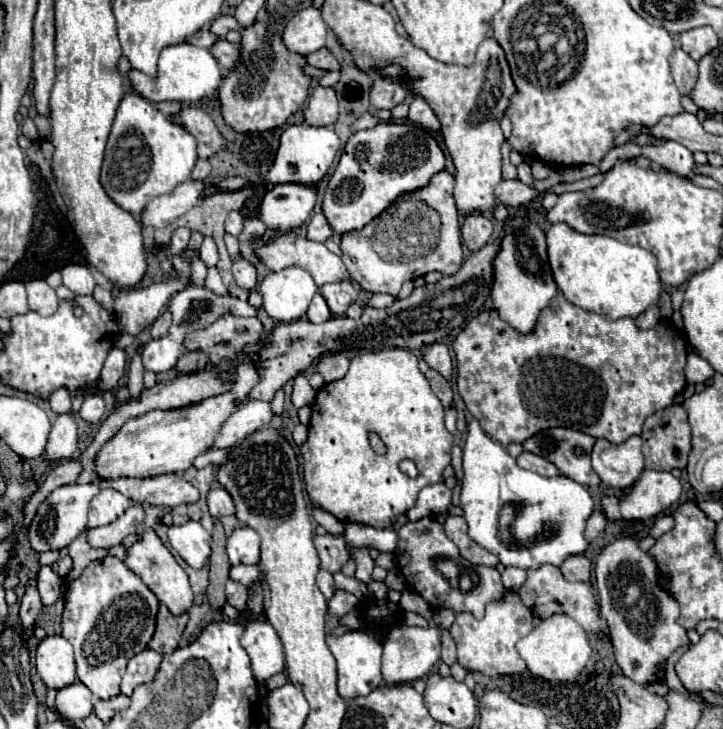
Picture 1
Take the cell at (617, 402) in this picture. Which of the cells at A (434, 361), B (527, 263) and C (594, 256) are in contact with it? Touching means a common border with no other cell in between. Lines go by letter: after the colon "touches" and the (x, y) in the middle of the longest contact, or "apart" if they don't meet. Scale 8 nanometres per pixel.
A: touches (454, 363)
B: touches (536, 322)
C: touches (593, 311)

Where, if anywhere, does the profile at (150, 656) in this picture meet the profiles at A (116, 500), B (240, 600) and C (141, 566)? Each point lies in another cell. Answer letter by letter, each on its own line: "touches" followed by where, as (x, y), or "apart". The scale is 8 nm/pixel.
A: apart
B: apart
C: apart

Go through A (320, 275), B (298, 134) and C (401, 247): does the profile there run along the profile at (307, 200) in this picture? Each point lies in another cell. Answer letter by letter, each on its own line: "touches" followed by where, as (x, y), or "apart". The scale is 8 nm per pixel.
A: touches (283, 232)
B: touches (294, 184)
C: apart

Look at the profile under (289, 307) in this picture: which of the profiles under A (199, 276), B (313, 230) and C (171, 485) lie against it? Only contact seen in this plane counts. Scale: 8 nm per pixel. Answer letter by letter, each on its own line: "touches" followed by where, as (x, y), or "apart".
A: apart
B: apart
C: apart

